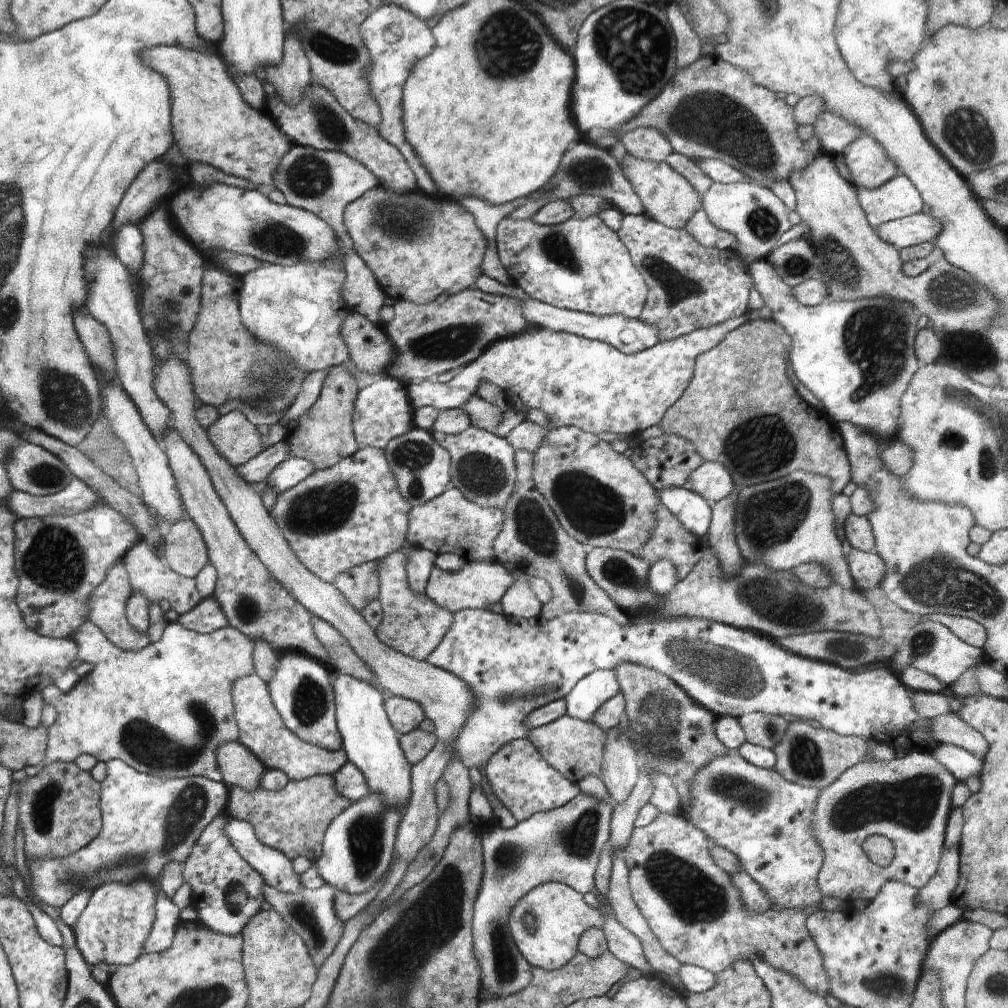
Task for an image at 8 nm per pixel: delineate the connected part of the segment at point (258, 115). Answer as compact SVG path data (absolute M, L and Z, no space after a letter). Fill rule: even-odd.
M160 45L143 49L142 63L160 73L167 80L172 96L173 139L184 158L195 162L206 163L218 167L222 172L243 178L256 188L268 191L274 189L278 167L282 159L292 151L294 143L277 126L276 121L266 110L252 108L241 95L236 81L229 74L226 62L207 49L204 51L187 49L178 45Z

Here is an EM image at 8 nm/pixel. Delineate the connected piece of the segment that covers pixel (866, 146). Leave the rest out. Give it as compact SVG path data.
M862 134L843 152L856 188L873 189L900 174L897 164L872 136Z

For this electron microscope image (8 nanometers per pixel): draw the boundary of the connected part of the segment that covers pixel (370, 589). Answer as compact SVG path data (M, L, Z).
M376 561L355 566L335 577L332 583L361 614L369 600L379 596L379 574Z

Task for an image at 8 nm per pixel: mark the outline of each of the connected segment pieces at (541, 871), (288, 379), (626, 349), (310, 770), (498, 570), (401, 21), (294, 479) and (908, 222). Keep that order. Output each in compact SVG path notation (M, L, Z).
M580 792L561 807L534 813L518 822L513 828L503 829L492 826L482 832L484 872L477 899L474 901L472 927L474 956L481 968L480 1001L493 1001L499 997L515 995L531 983L533 974L530 963L517 949L509 929L511 910L523 896L526 896L527 892L544 883L556 881L573 888L581 895L586 893L599 895L595 887L595 870L601 851L608 846L612 812L609 804Z
M211 265L206 267L204 274L204 286L201 292L201 311L198 313L197 323L190 333L187 342L186 362L192 372L192 384L194 392L204 405L220 407L234 398L243 400L252 409L265 413L286 412L286 409L294 404L300 394L303 380L310 374L306 369L295 366L294 359L288 359L276 347L257 339L246 327L241 319L240 298L244 280L237 275L231 275L226 271Z
M526 299L521 302L523 315L526 320L537 328L548 329L549 331L564 331L579 337L593 341L602 341L627 355L633 355L653 347L659 341L659 328L654 325L643 323L640 319L626 318L624 315L593 315L580 311L571 311L560 307L549 305L538 299Z
M256 673L242 677L233 684L233 704L236 707L237 725L240 729L240 738L237 740L243 744L264 765L266 770L278 769L284 772L290 781L301 781L312 775L333 775L346 762L347 756L344 749L329 751L319 746L300 740L285 724L280 713L277 711L276 703L269 692L267 682L262 680Z
M496 560L465 561L465 565L458 572L443 571L433 567L425 587L425 594L452 614L462 609L488 609L501 602L512 581L513 576Z
M384 2L382 6L372 10L369 17L362 22L361 35L373 58L368 78L382 117L376 128L390 144L393 144L400 151L406 164L416 176L420 190L424 190L426 194L436 194L432 176L426 172L420 156L416 152L412 152L412 148L406 144L402 106L403 88L412 67L421 58L430 54L430 51L433 51L436 46L436 39L431 28L428 27L425 19L416 16L413 12L399 7L397 4Z
M290 456L271 471L266 482L272 485L277 493L283 493L310 476L316 469L318 468L314 463L307 458Z
M920 211L881 224L876 232L884 242L889 242L897 249L901 249L902 247L936 242L942 232L942 227L942 223L939 223L939 220L930 213Z

